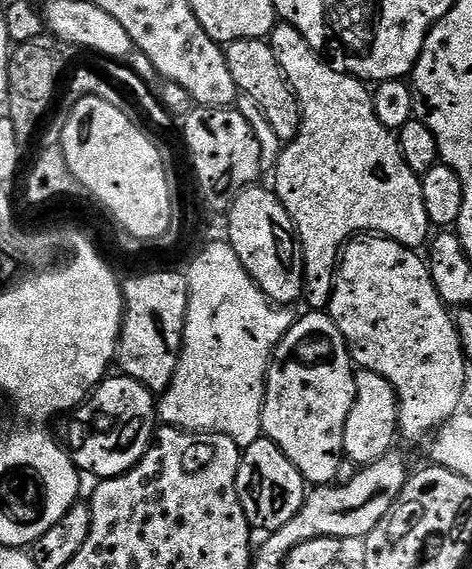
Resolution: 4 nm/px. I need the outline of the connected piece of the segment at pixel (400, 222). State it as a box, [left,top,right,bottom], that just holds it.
[268,23,432,311]

